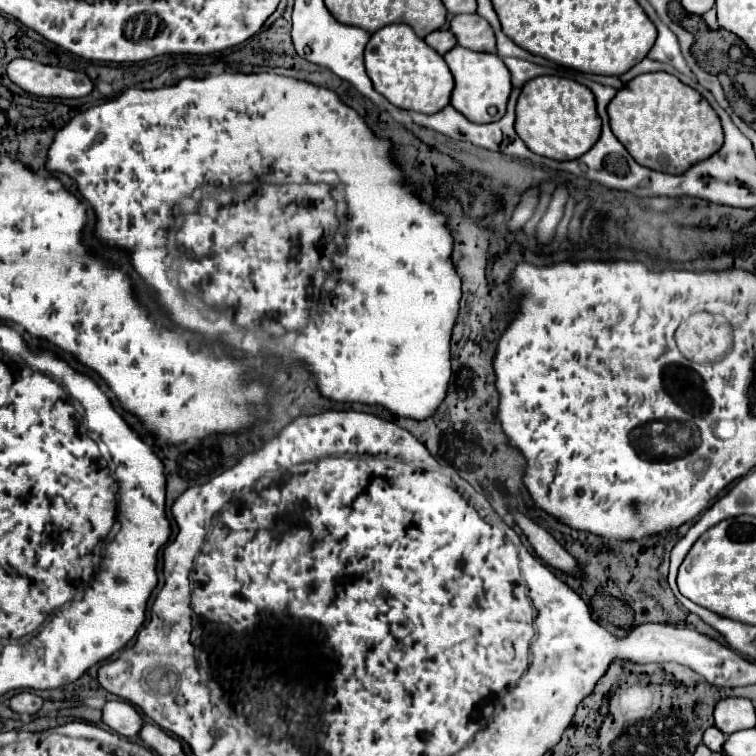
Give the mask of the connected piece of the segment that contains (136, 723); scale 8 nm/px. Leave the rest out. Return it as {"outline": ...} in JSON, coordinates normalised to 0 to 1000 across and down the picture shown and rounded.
{"outline":[[[164,926],[140,929],[135,937],[135,955],[167,976],[183,974],[183,968],[188,963],[185,944]]]}

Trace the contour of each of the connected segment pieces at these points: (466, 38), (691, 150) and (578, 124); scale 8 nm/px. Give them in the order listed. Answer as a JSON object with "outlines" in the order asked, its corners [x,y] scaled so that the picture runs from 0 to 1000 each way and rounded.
{"outlines":[[[[606,19],[595,29],[595,40],[601,42],[608,61],[622,63],[627,69],[653,69],[656,50],[651,34],[632,19]]],[[[860,95],[836,103],[804,138],[812,180],[828,193],[833,206],[862,225],[902,230],[921,214],[952,198],[958,180],[950,151],[913,114],[884,95]]],[[[712,101],[698,106],[683,138],[683,175],[693,190],[730,212],[759,212],[778,201],[794,180],[794,153],[786,124],[754,103]]]]}

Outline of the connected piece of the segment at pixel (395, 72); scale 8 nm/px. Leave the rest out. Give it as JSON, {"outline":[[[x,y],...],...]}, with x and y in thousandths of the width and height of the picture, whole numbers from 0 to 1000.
{"outline":[[[513,32],[495,42],[481,66],[484,98],[516,138],[558,151],[574,151],[595,138],[601,106],[587,77],[574,69],[540,32]]]}

